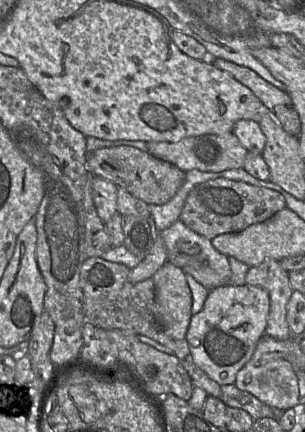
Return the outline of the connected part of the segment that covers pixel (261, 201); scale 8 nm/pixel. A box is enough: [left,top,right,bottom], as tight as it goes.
[179,177,285,240]

